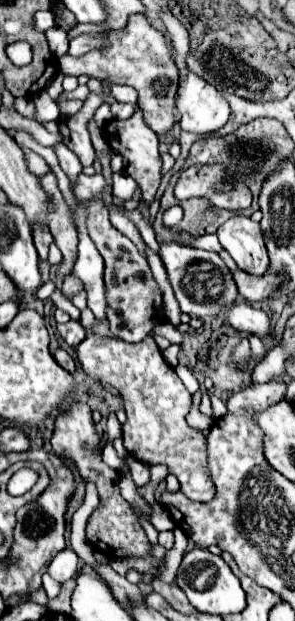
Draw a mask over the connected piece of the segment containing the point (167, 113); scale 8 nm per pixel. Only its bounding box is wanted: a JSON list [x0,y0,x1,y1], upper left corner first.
[58,16,178,136]

